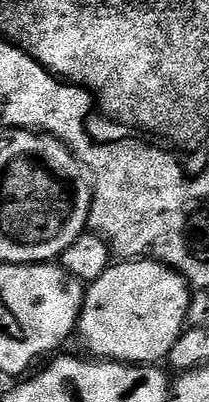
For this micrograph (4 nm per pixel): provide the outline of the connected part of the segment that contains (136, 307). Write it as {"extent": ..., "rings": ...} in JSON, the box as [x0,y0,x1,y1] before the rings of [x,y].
{"extent":[77,259,193,363],"rings":[[[123,259],[86,286],[77,337],[99,359],[159,363],[170,358],[173,343],[183,334],[192,300],[193,290],[178,269],[154,259]]]}

